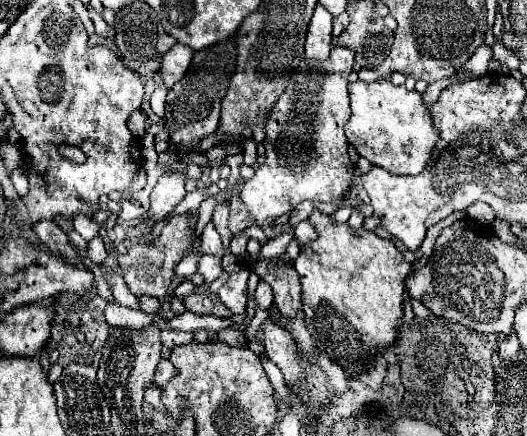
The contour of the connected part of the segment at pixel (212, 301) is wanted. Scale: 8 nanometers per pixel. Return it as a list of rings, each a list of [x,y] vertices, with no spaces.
[[[200,284],[196,286],[196,290],[202,290],[202,292],[194,292],[194,294],[188,294],[188,296],[182,296],[182,302],[184,302],[184,308],[188,312],[194,312],[194,314],[212,314],[216,316],[216,294],[210,292],[208,284]]]

